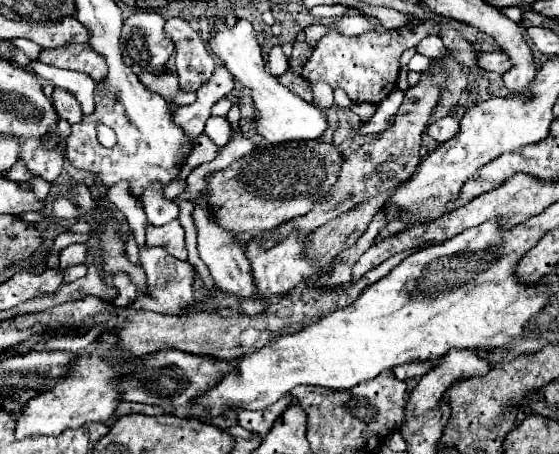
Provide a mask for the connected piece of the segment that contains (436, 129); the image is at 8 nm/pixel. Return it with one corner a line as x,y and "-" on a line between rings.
447,115
447,117
443,117
441,121
433,123
433,125
429,127
429,131
427,131
427,133
429,133
433,139
437,139
439,143
449,141
451,137
455,137
455,135
459,133
459,119
455,119
455,117

